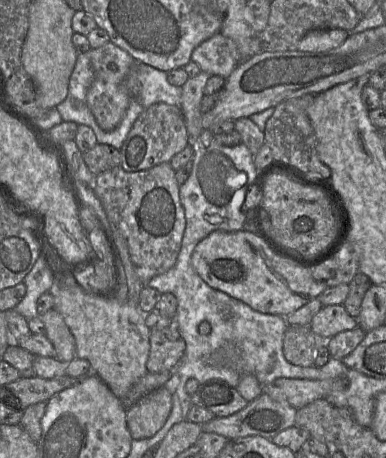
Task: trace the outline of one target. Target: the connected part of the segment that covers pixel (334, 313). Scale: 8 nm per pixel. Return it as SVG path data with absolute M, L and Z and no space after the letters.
M337 304L323 306L313 317L309 327L319 339L329 340L336 334L357 326L357 319L348 314L343 304Z

